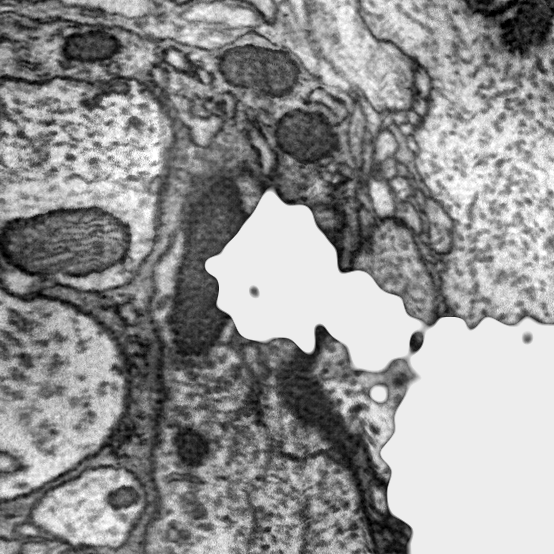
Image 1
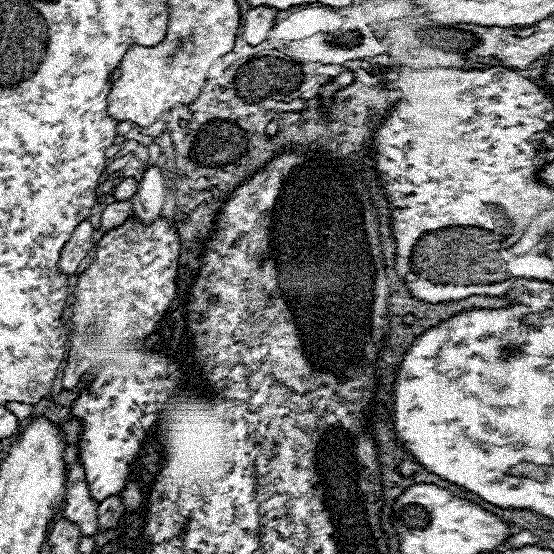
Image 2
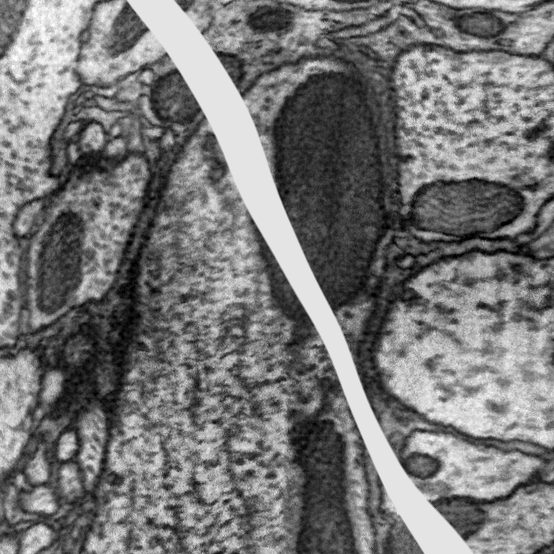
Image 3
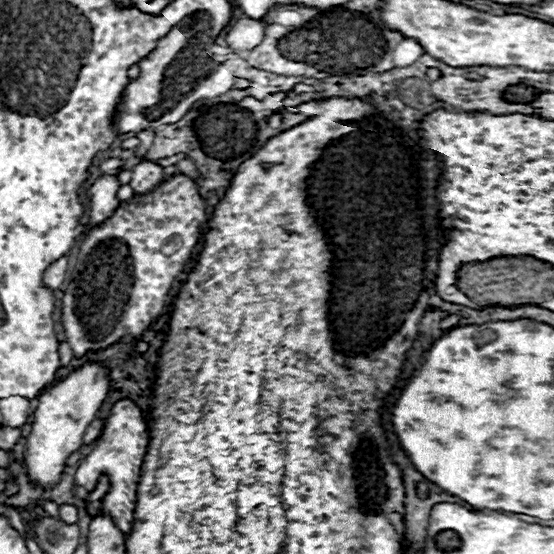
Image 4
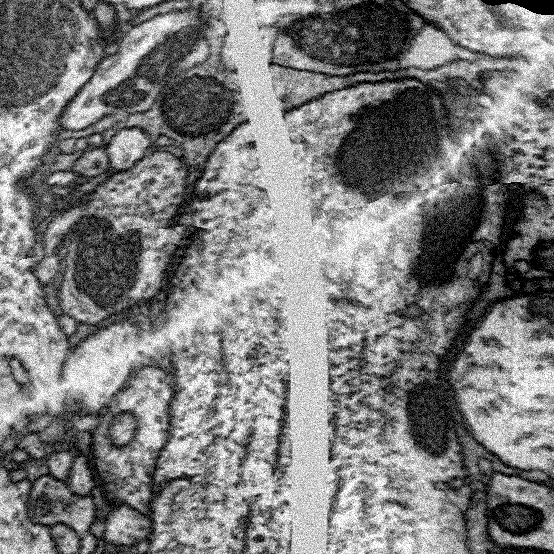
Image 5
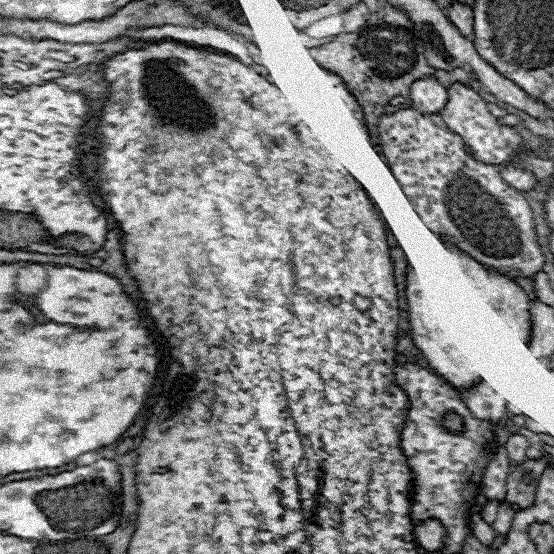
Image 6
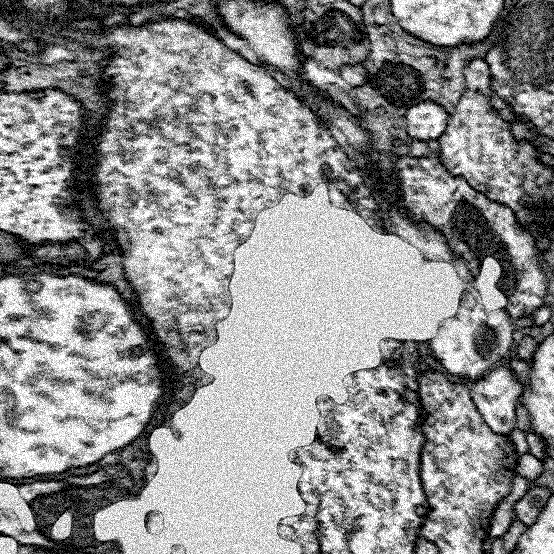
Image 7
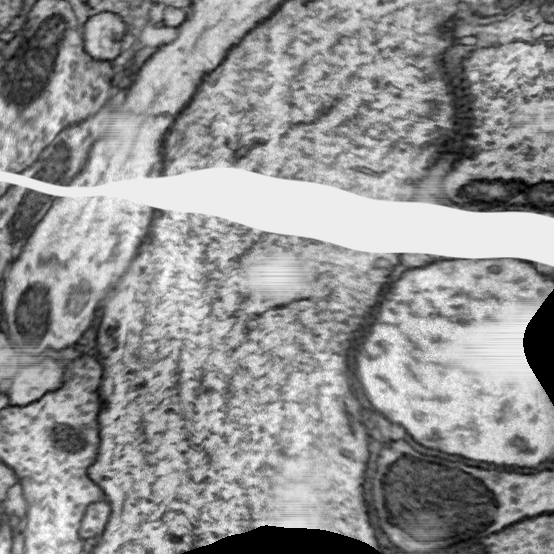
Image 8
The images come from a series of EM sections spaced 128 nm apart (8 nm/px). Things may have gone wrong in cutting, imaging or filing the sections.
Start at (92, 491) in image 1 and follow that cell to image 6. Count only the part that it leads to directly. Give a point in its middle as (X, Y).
(10, 510)

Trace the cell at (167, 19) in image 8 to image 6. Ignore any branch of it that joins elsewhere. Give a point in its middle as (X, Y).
(354, 20)

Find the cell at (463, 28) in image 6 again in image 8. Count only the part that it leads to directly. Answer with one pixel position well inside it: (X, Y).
(15, 106)

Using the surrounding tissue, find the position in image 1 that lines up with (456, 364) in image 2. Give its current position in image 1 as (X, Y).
(65, 349)

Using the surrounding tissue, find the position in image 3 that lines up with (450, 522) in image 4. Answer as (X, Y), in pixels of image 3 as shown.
(441, 449)

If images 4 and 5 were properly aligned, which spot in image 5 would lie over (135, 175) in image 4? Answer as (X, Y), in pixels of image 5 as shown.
(113, 161)

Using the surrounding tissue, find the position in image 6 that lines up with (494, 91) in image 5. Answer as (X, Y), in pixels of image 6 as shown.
(77, 62)

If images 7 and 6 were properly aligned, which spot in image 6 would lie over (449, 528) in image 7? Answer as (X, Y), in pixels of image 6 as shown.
(439, 507)

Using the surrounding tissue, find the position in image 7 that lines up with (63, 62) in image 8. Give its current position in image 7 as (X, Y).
(467, 136)

